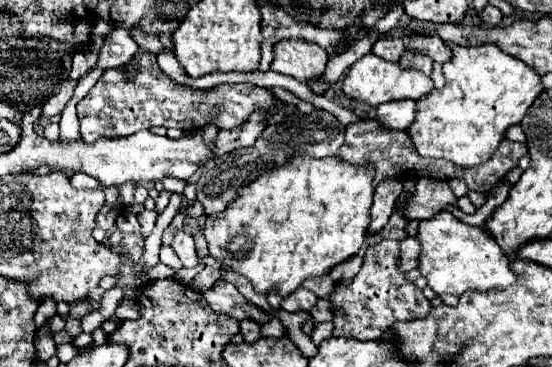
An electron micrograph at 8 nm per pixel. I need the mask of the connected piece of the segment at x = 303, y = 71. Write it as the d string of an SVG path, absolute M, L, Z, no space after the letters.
M280 40L274 46L272 70L284 76L292 76L304 84L304 80L324 72L326 58L326 50L308 40Z

